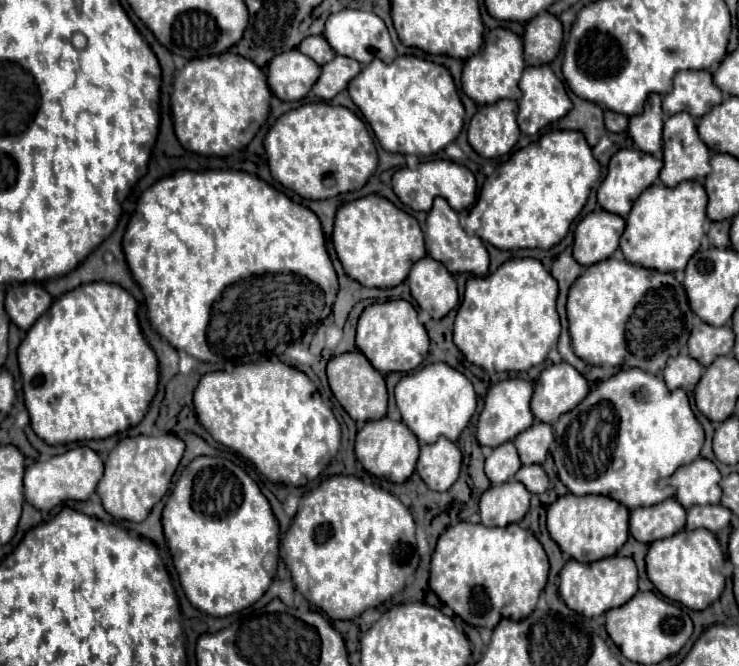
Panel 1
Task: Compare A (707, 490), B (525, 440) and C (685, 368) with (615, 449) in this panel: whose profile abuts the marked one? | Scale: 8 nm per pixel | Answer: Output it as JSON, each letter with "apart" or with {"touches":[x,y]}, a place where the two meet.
{"A":{"touches":[673,474]},"B":{"touches":[554,437]},"C":{"touches":[672,388]}}

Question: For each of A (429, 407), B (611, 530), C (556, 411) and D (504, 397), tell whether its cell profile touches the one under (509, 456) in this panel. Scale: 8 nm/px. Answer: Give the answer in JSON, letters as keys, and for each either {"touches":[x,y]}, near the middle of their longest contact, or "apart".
{"A":"apart","B":"apart","C":"apart","D":{"touches":[500,443]}}

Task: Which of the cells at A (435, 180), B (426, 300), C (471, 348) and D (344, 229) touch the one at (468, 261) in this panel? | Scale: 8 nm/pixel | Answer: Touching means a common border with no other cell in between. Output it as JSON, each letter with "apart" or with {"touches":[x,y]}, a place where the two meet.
{"A":{"touches":[447,203]},"B":{"touches":[441,263]},"C":{"touches":[478,276]},"D":{"touches":[424,240]}}

